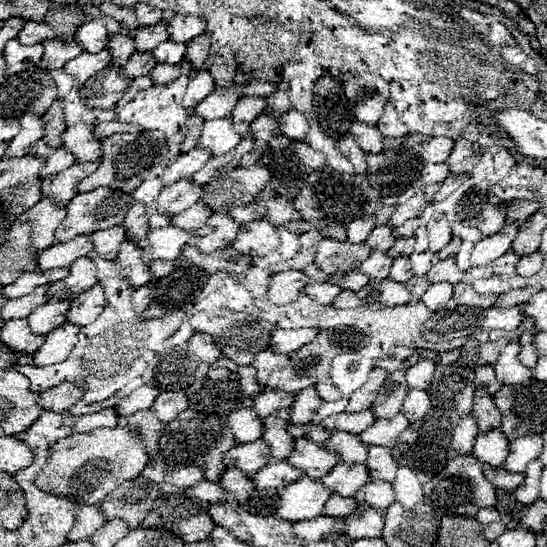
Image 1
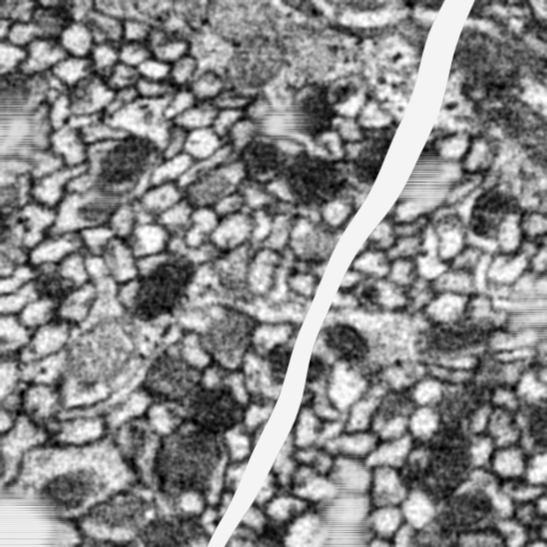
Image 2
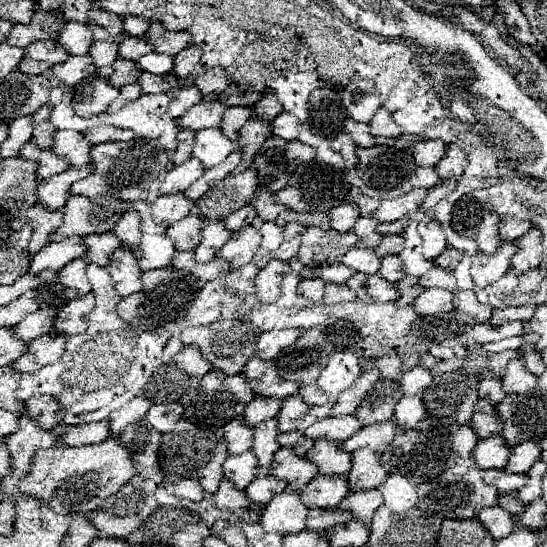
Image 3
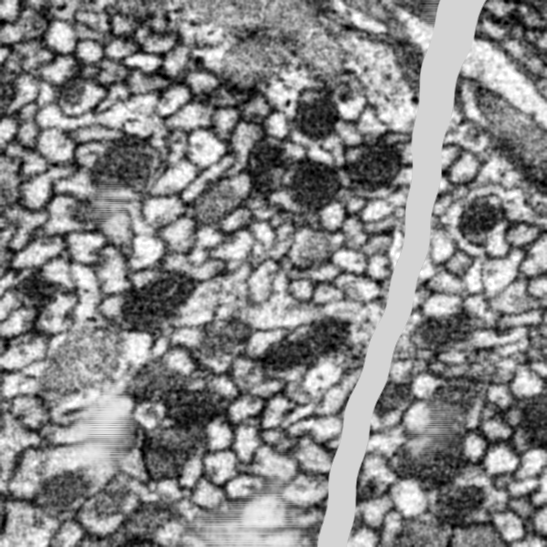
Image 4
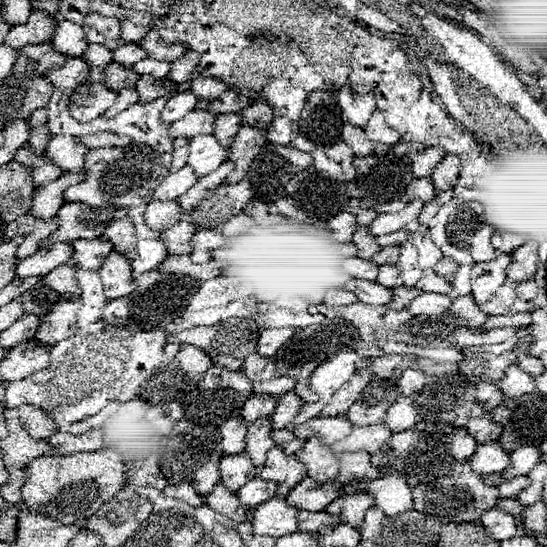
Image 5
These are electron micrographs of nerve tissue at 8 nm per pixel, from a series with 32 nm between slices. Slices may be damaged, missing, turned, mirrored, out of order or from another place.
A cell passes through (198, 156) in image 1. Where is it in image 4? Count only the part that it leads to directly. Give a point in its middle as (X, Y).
(177, 177)

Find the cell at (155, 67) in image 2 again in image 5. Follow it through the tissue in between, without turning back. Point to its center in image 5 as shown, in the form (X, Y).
(153, 68)

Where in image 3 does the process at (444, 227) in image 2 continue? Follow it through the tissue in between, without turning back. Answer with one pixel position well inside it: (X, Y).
(434, 242)

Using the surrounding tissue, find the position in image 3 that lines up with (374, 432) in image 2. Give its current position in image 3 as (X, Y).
(362, 415)

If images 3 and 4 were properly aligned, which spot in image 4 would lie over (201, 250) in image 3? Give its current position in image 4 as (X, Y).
(199, 249)

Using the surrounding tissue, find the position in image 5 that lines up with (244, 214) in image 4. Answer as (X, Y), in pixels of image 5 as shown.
(248, 219)

